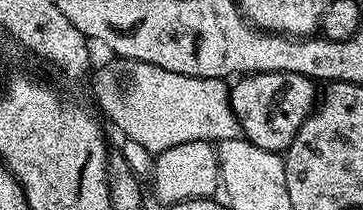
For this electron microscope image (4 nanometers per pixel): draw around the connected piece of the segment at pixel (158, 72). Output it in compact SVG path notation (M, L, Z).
M136 63L134 69L131 82L123 88L113 69L95 68L89 76L91 92L108 120L150 155L185 142L214 143L242 137L230 105L230 85L226 79L176 74L153 63Z

